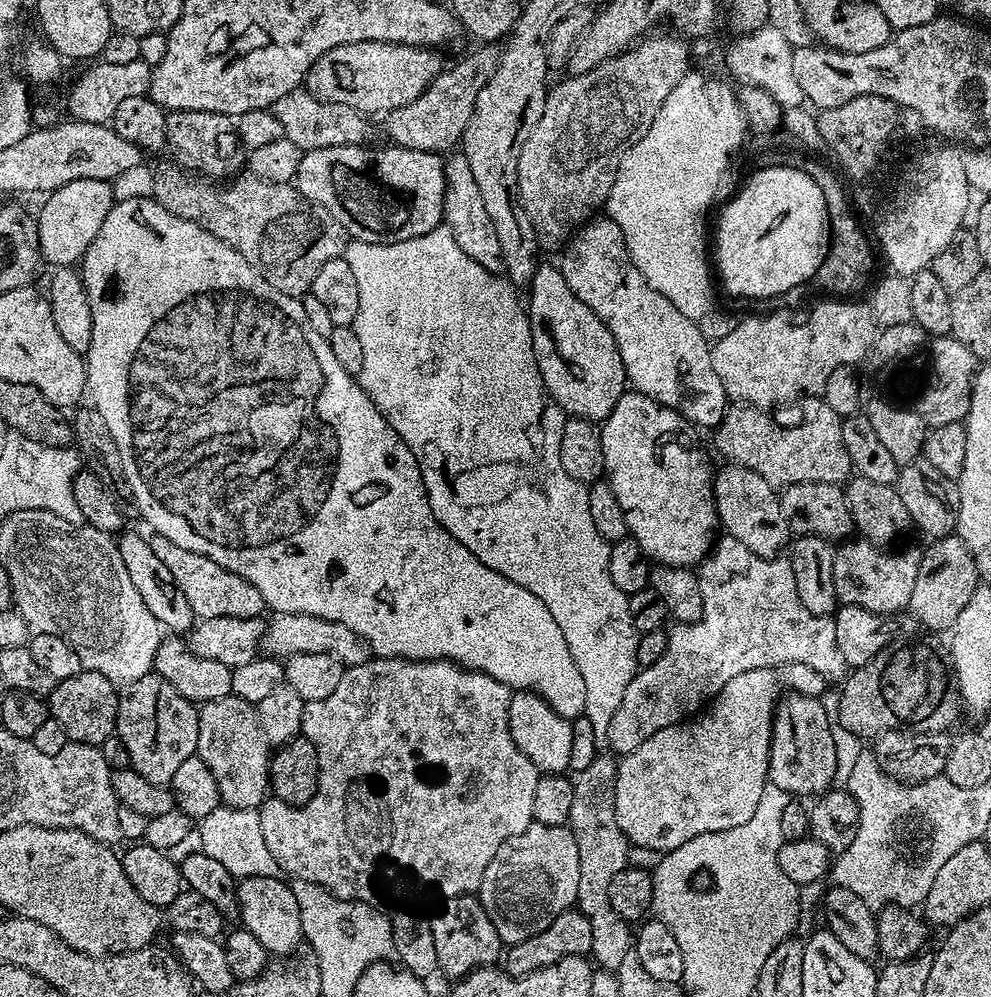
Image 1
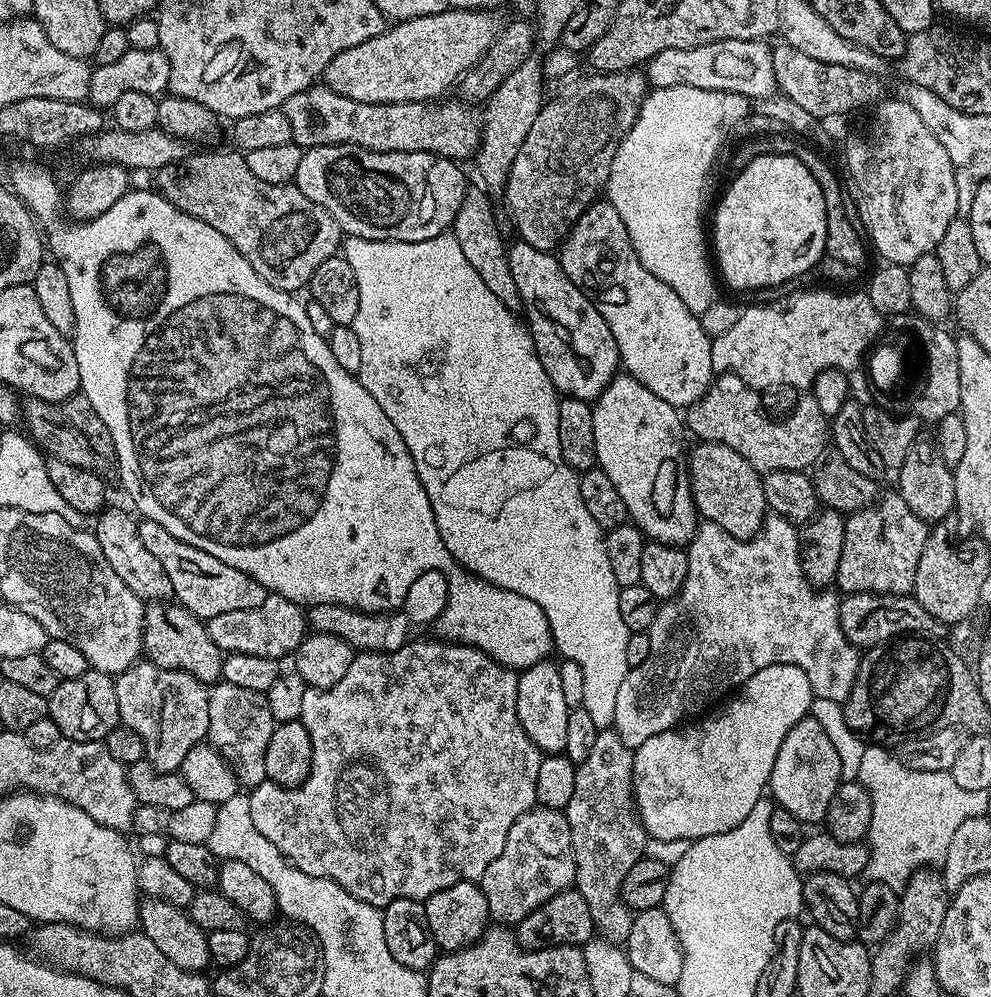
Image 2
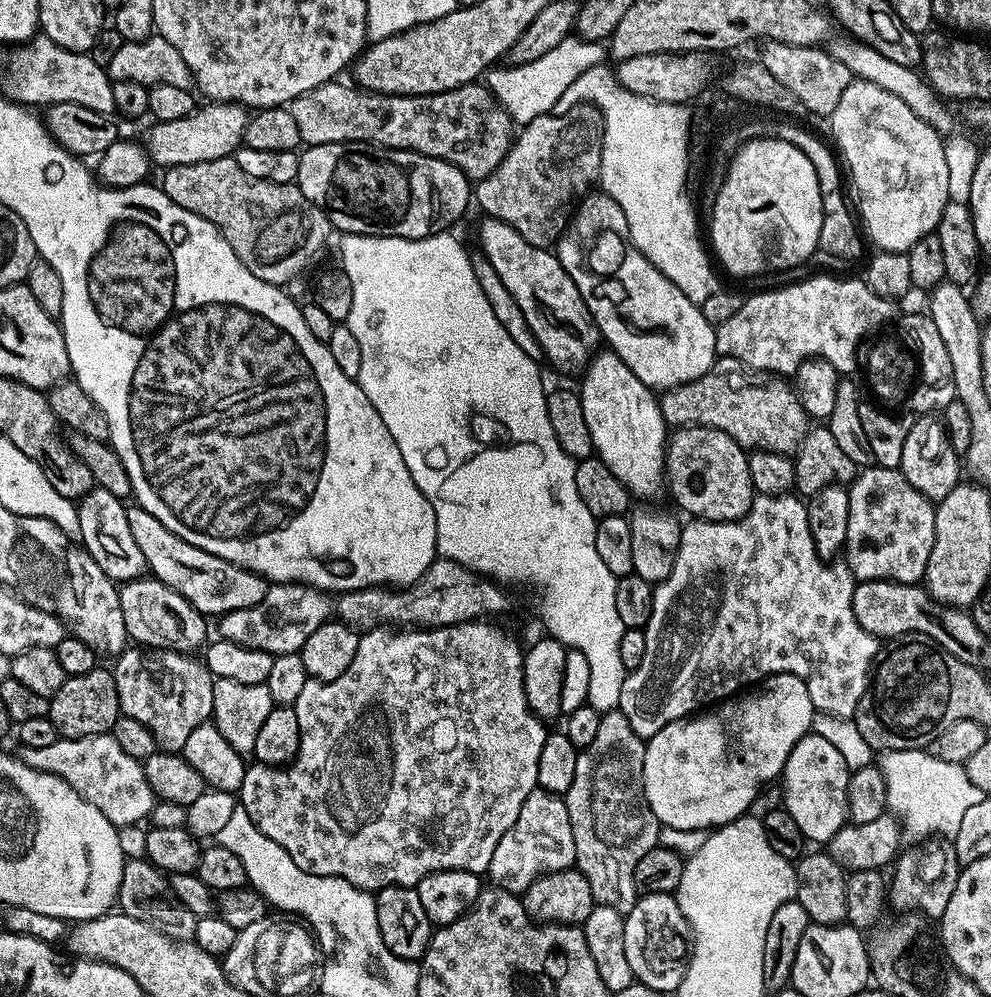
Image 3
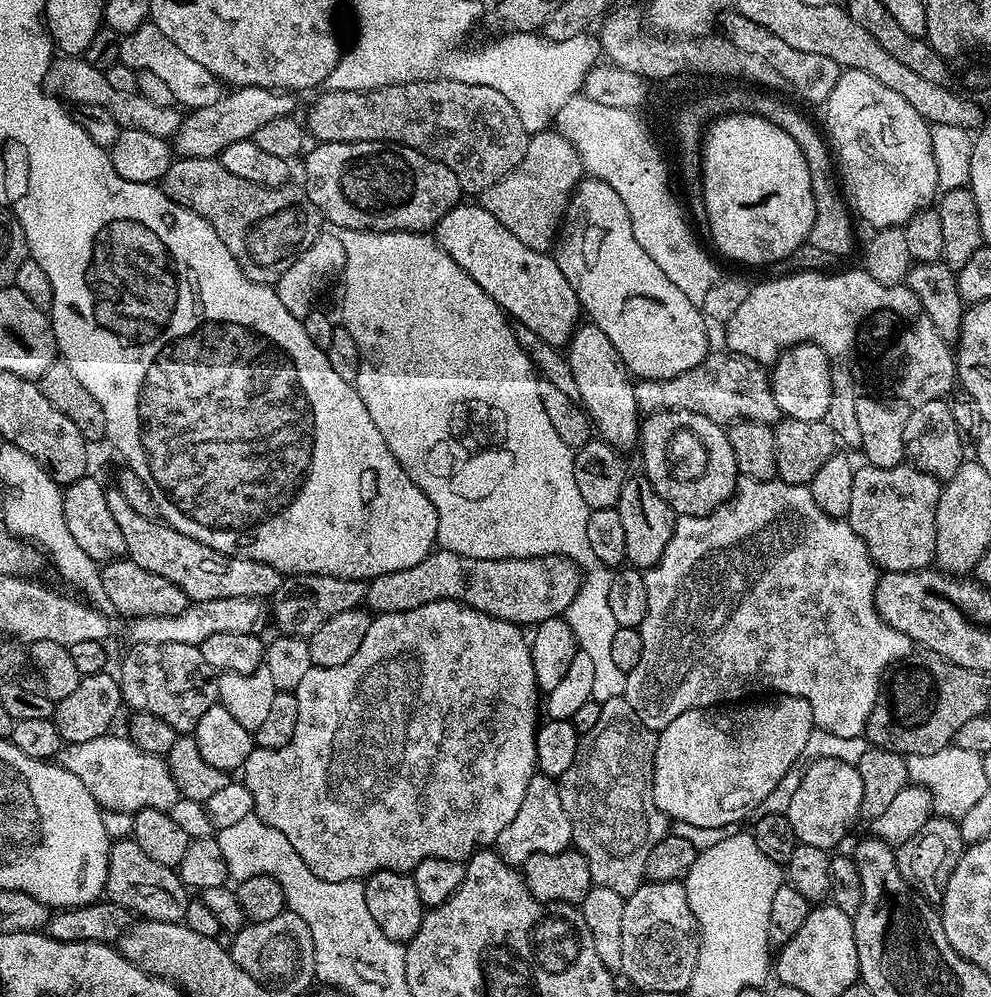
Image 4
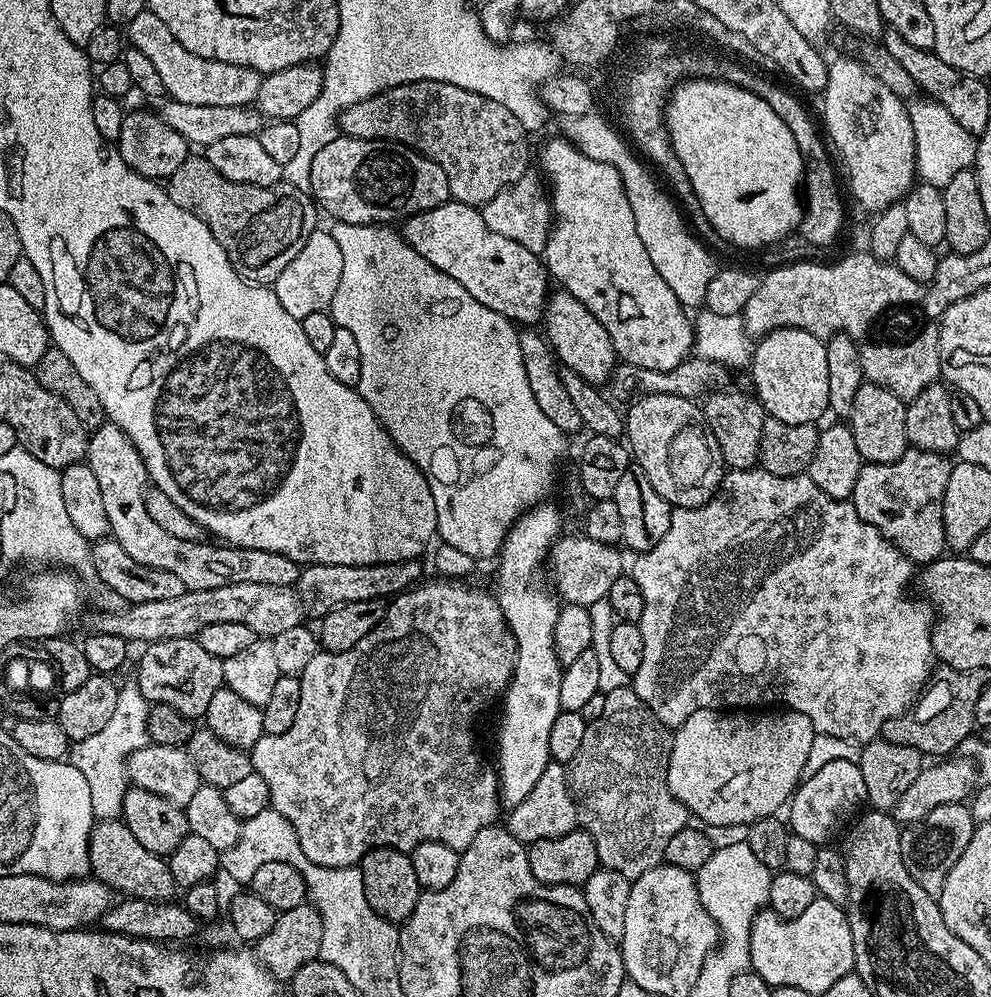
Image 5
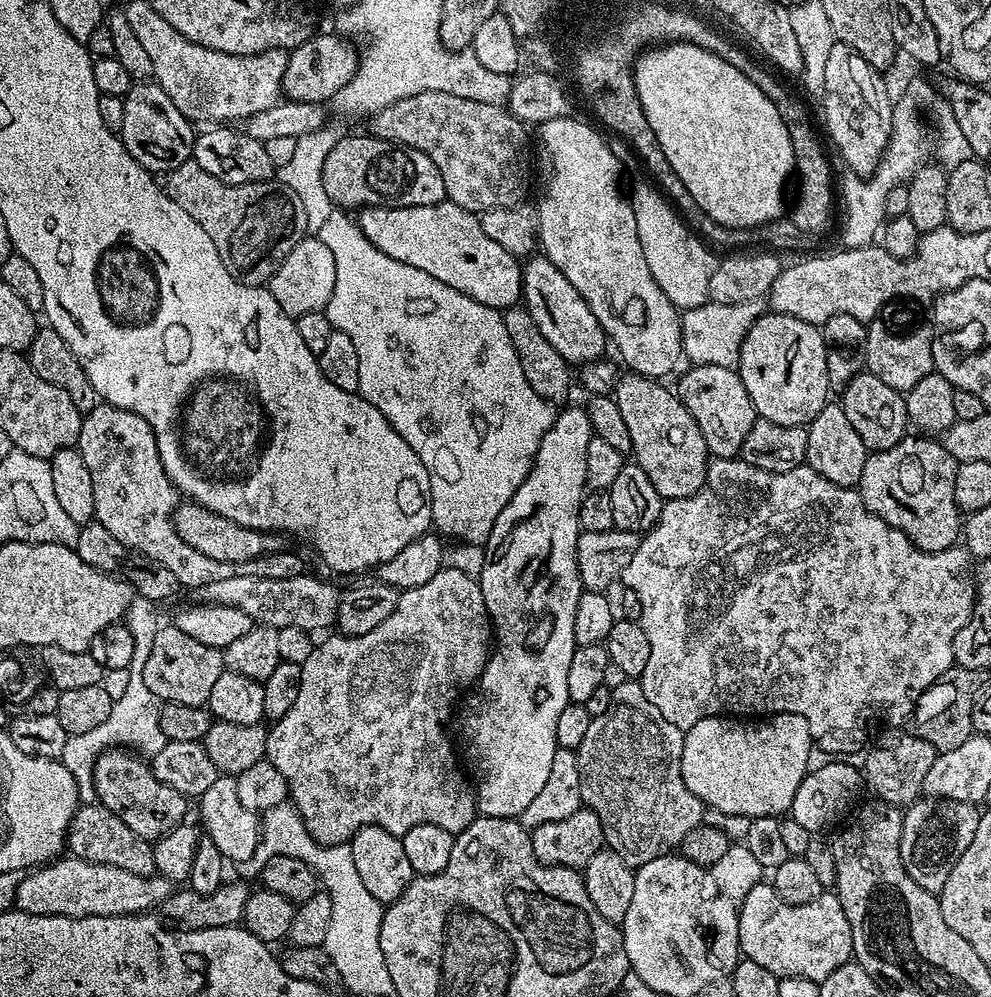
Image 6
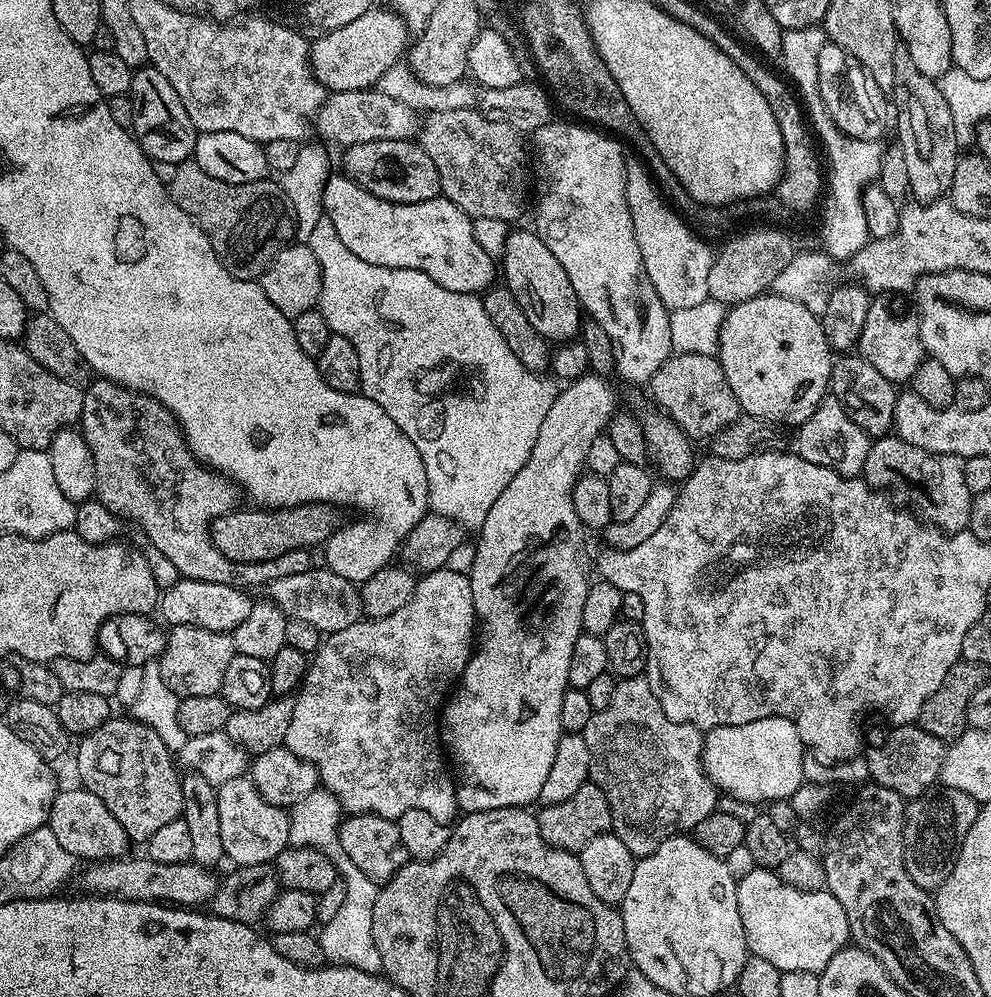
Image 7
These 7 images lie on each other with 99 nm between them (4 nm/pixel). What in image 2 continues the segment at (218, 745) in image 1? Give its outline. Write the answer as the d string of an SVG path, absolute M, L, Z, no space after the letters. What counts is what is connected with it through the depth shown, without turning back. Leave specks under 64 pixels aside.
M217 682L208 689L210 702L210 726L207 743L222 754L222 758L234 770L237 781L251 790L268 779L266 774L266 742L270 742L270 734L274 721L265 693L254 690L242 690L242 686L230 686Z

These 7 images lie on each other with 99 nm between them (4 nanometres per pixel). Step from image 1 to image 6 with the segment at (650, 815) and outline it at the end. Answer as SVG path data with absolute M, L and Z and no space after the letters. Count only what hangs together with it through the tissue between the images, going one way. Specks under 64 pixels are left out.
M777 712L763 718L733 718L727 716L707 716L684 732L684 745L680 759L682 782L699 798L705 806L724 816L775 816L783 817L791 809L794 794L802 778L810 771L808 759L812 756L814 741L810 726L802 714Z

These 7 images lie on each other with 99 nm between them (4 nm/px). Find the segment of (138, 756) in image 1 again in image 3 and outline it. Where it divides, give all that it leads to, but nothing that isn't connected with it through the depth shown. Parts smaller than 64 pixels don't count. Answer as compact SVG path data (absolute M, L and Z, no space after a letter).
M129 646L115 657L114 664L116 668L111 669L111 674L118 686L121 713L146 726L163 751L183 753L190 733L198 730L198 726L209 723L214 706L214 677L210 669L204 665L203 659L186 652Z

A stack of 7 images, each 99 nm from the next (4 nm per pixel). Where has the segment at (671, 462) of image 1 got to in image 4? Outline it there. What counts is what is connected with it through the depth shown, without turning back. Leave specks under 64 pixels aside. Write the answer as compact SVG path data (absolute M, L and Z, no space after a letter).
M584 322L572 333L566 345L566 355L574 382L578 382L579 403L588 413L599 439L607 440L621 450L627 450L631 444L633 447L640 438L641 410L636 401L633 377L624 365L623 356L614 350L614 342L602 334L597 324Z

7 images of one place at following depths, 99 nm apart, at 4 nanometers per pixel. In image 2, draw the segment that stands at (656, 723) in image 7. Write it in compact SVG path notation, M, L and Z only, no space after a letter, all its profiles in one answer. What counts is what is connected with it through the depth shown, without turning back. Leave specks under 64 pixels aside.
M601 730L586 762L576 765L574 794L566 809L576 859L575 891L586 898L596 932L617 942L627 941L634 915L620 897L622 882L630 866L645 855L644 843L650 840L636 813L636 796L632 792L633 770L633 749L618 738L615 730Z

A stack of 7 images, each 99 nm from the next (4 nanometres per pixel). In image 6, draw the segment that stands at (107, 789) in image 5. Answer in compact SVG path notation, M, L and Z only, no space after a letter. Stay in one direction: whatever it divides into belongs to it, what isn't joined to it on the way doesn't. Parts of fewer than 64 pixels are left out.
M145 596L133 597L131 606L127 608L124 623L131 630L134 639L134 656L131 666L128 667L127 686L120 699L113 701L110 718L106 718L101 726L84 734L68 736L65 749L60 761L70 770L75 777L76 788L79 790L80 799L83 803L91 803L97 799L96 783L93 782L94 770L97 758L109 748L123 747L138 751L147 757L156 756L159 750L165 748L167 738L164 736L160 726L160 716L163 701L157 695L152 694L149 687L145 685L145 666L150 658L150 651L154 647L154 641L162 627L162 621L158 616L157 601Z

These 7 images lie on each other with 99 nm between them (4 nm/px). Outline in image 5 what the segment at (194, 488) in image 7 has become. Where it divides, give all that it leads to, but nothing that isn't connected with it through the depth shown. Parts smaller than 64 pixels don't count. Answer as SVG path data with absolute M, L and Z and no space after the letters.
M105 422L89 435L86 463L90 470L94 470L98 487L102 489L102 503L111 539L118 541L134 562L142 562L142 566L154 566L158 570L170 570L170 574L184 583L187 591L212 590L214 586L230 586L234 582L262 582L262 586L290 588L300 577L301 565L282 554L270 554L270 550L233 548L166 534L166 530L162 530L162 526L146 514L144 489L150 484L148 471L138 450L117 424Z

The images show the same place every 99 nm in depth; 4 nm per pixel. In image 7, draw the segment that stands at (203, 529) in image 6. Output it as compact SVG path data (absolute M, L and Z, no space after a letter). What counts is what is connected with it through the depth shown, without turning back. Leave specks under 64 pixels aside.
M299 504L293 508L269 510L259 506L253 512L233 510L216 517L210 529L212 545L235 564L261 564L282 554L319 549L342 527L334 504Z

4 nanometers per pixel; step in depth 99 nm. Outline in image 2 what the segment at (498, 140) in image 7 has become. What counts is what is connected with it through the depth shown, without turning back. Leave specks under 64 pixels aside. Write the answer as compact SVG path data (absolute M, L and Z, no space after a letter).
M313 86L286 98L282 105L287 120L290 121L290 130L292 131L292 143L297 144L299 148L317 148L318 146L334 146L335 144L353 144L359 148L365 148L371 152L429 152L435 156L445 156L447 160L464 162L464 159L475 157L478 146L480 145L480 126L482 123L482 112L479 107L465 102L463 99L456 100L441 99L439 102L398 102L397 104L371 104L370 102L354 102L354 98L342 98L342 94L334 94L327 86Z

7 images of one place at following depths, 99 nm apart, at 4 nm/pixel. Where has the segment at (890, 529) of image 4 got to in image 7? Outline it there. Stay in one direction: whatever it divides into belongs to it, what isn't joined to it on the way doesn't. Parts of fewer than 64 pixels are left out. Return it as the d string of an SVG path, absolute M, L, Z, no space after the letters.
M889 434L869 443L862 479L873 490L883 490L897 501L905 500L900 502L924 523L939 528L941 532L951 534L967 529L974 494L966 486L964 460L959 456L922 450L910 446L910 442L895 434Z

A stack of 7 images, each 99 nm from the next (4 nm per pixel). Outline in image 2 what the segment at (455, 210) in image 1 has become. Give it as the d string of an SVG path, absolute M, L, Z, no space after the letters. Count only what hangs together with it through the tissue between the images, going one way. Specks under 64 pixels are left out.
M484 190L480 192L465 191L462 206L458 206L458 214L454 218L450 229L452 235L458 238L458 246L462 246L462 254L466 254L466 262L478 270L478 278L486 282L486 290L498 298L510 311L519 313L521 311L520 295L518 286L510 274L506 240L500 237L500 228L496 225L496 212L492 209L489 193Z

